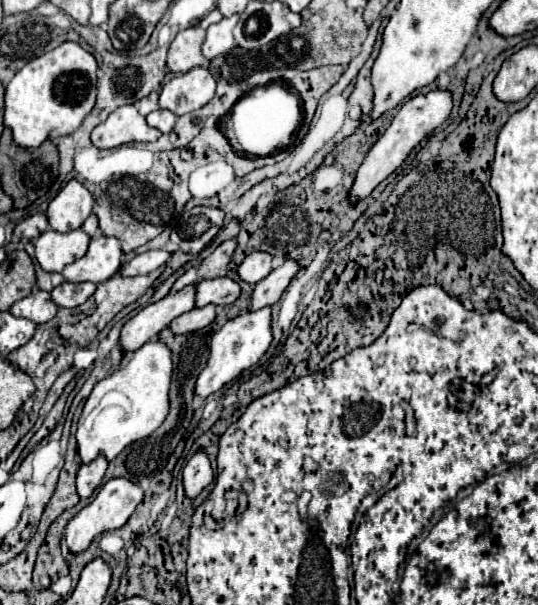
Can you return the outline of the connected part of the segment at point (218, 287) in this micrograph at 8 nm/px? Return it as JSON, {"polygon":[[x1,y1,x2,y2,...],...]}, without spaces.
{"polygon":[[227,276,223,278,211,278,211,280,201,280,197,284,197,306,207,306,207,304,233,304,239,298,241,290,239,284]]}

